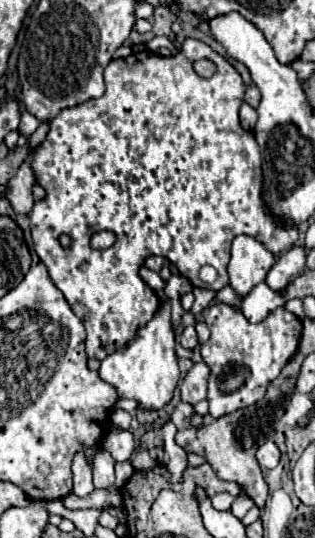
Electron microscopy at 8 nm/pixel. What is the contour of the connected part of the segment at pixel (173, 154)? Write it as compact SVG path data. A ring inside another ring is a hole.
M186 40L182 44L182 50L176 52L174 56L170 56L170 58L162 58L162 56L156 56L148 50L142 50L142 52L130 54L128 58L112 60L106 66L104 76L106 76L106 92L104 92L102 98L78 104L74 108L66 108L50 122L48 136L42 142L42 146L38 148L38 152L34 154L34 162L32 162L36 180L42 188L46 188L48 196L44 200L36 202L34 210L30 212L30 232L32 232L32 240L34 240L34 250L40 256L40 260L46 264L52 282L64 294L64 298L68 300L74 314L84 322L86 334L88 334L86 336L86 352L88 352L90 358L98 358L98 360L106 358L114 350L122 348L128 340L132 340L134 332L140 326L144 326L160 307L160 300L156 293L147 284L144 284L144 280L138 276L138 268L144 264L144 260L148 256L160 254L162 258L170 260L180 270L180 274L186 276L192 282L192 286L210 288L210 290L218 292L220 288L224 288L228 284L226 266L228 266L230 254L226 254L226 252L230 252L230 244L238 234L254 236L258 242L266 244L268 250L278 250L278 254L292 248L294 242L298 240L298 228L290 228L288 224L278 224L278 218L270 216L270 212L266 212L266 204L262 204L262 154L260 154L258 142L254 140L254 134L240 126L238 108L244 100L244 82L242 82L240 74L236 72L236 68L232 64L228 64L220 54L216 54L206 44L202 44L198 40ZM204 58L212 60L216 64L216 74L212 78L202 78L192 68L192 62L204 60ZM100 230L112 230L116 234L116 242L108 250L90 248L92 234L96 234ZM60 234L68 234L72 238L72 244L68 248L64 248L60 244L60 240L58 240ZM206 264L210 264L218 270L218 278L212 284L204 284L198 276L198 272L200 272L198 268L202 268Z

